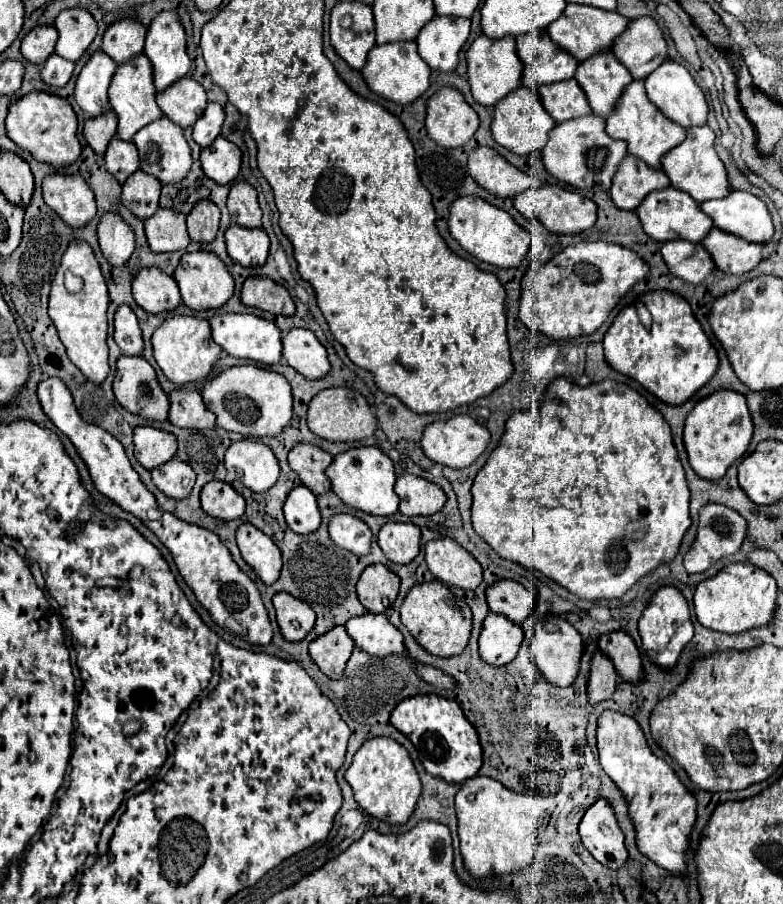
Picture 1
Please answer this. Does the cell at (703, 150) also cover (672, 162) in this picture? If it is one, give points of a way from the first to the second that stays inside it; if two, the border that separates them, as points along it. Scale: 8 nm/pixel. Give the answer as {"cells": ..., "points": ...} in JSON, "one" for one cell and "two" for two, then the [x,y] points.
{"cells":"one","points":[[693,164]]}

